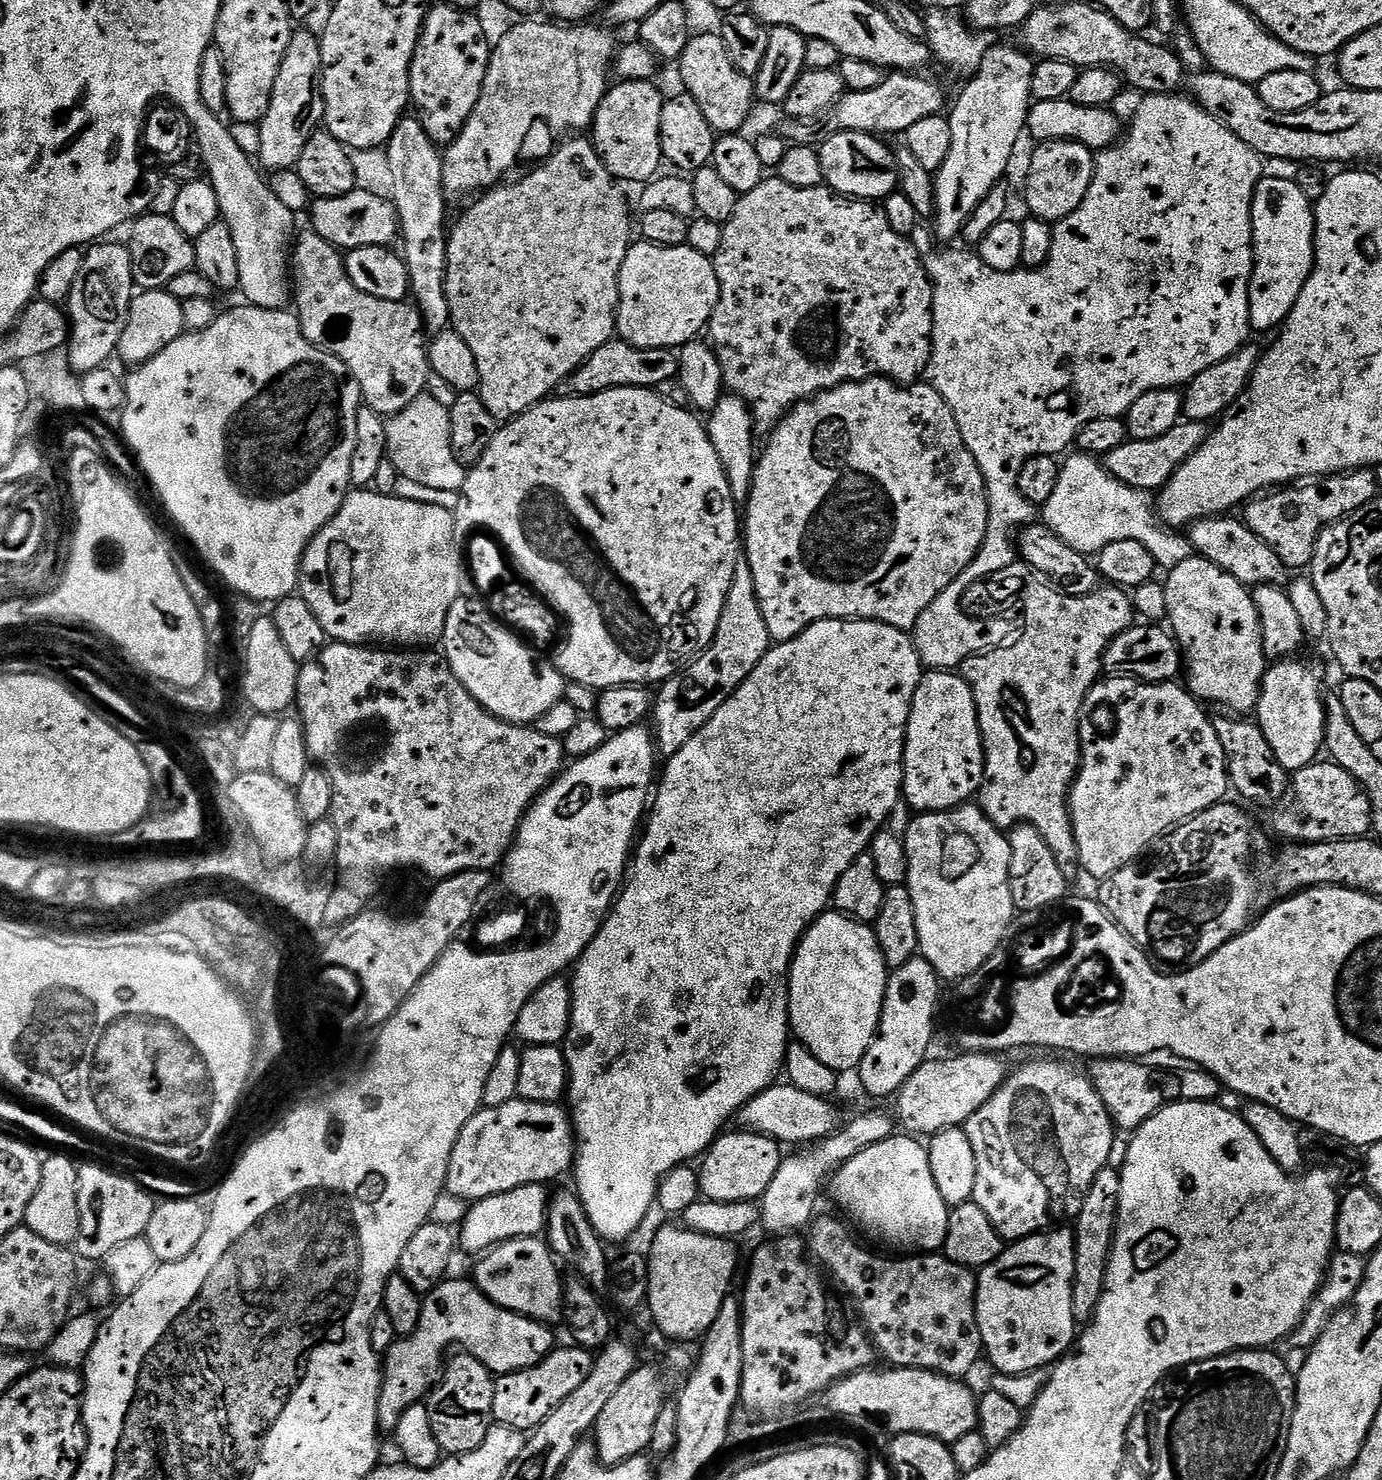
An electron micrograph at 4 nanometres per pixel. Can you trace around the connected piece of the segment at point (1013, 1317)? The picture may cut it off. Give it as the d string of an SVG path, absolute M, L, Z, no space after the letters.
M1068 1226L1009 1243L998 1259L979 1269L978 1330L984 1343L983 1355L996 1372L1017 1376L1047 1369L1076 1343L1078 1322L1072 1309L1076 1238L1071 1227L1064 1227Z

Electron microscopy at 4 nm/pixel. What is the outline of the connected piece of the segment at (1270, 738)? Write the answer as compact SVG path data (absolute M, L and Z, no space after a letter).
M1285 658L1279 662L1273 663L1271 667L1264 673L1264 681L1260 684L1260 700L1256 703L1256 710L1254 713L1255 719L1260 725L1262 734L1266 734L1266 742L1270 742L1270 750L1274 750L1274 758L1277 764L1280 764L1285 770L1295 770L1298 768L1305 768L1307 764L1313 763L1317 759L1316 755L1321 755L1324 747L1324 701L1326 699L1325 693L1320 693L1320 680L1307 668L1304 664L1299 664L1299 659Z

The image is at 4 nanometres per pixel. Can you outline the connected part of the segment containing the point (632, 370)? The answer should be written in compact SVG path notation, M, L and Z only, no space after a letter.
M613 338L606 341L602 346L598 346L598 350L594 350L594 354L590 354L590 358L586 358L586 362L582 362L582 366L578 366L578 370L574 370L574 374L567 376L560 383L558 392L562 396L589 396L590 394L602 394L611 388L651 388L659 390L662 382L670 382L677 379L680 374L680 357L671 348L639 348L633 344L627 344L625 340Z

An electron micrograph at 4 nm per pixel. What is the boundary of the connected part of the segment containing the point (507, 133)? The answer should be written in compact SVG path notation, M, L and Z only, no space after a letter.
M540 18L521 20L524 21L514 25L500 41L492 44L492 57L486 70L486 82L482 82L482 94L478 94L478 106L470 110L470 118L466 118L466 126L462 126L458 138L443 149L442 182L449 201L467 201L497 187L517 162L530 137L544 140L548 132L563 137L565 131L580 134L583 128L584 131L591 129L598 106L608 93L610 73L618 51L618 39L614 33L604 28L565 26L560 22L543 24Z

